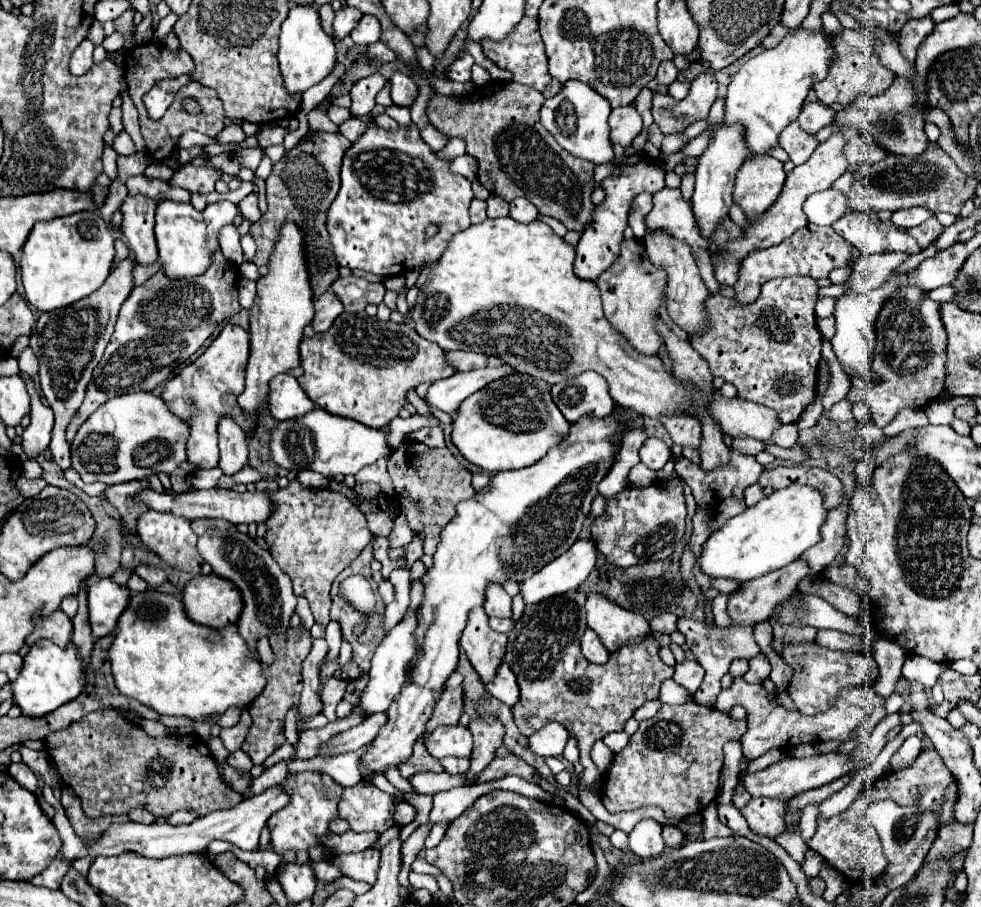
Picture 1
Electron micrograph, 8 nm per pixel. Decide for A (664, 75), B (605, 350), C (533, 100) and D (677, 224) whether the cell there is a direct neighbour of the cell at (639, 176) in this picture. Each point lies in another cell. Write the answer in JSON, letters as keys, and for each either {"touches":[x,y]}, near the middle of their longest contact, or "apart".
{"A":"apart","B":{"touches":[574,269]},"C":{"touches":[591,220]},"D":{"touches":[659,190]}}

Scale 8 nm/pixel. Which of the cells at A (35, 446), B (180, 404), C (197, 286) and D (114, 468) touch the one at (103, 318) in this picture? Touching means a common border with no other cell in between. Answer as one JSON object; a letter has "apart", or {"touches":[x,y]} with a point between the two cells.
{"A":{"touches":[52,427]},"B":"apart","C":{"touches":[95,368]},"D":{"touches":[70,455]}}

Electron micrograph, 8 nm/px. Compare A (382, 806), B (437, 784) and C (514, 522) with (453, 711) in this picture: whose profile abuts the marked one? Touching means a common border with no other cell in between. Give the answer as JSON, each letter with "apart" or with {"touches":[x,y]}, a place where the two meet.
{"A":"apart","B":"apart","C":{"touches":[432,712]}}

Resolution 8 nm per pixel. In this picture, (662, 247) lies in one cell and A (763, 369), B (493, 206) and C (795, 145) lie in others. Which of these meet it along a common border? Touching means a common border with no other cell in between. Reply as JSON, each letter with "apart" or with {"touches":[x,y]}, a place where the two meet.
{"A":{"touches":[707,319]},"B":"apart","C":"apart"}

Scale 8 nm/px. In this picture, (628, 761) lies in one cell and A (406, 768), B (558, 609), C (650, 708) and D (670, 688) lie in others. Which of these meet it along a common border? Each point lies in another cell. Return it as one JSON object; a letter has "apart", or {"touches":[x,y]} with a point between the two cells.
{"A":"apart","B":{"touches":[632,809]},"C":{"touches":[652,716]},"D":{"touches":[676,703]}}

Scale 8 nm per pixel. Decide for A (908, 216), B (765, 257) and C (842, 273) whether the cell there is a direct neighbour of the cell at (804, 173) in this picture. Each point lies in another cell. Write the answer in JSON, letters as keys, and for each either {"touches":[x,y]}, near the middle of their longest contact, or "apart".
{"A":"apart","B":{"touches":[766,247]},"C":"apart"}

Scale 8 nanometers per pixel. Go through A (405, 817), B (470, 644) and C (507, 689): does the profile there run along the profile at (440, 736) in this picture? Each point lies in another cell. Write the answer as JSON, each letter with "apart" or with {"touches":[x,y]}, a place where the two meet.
{"A":"apart","B":"apart","C":"apart"}

